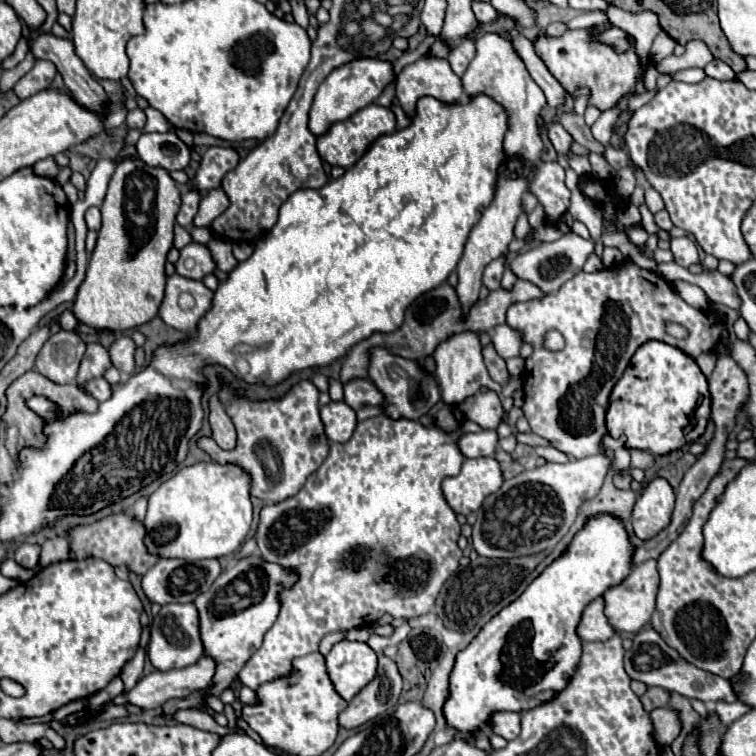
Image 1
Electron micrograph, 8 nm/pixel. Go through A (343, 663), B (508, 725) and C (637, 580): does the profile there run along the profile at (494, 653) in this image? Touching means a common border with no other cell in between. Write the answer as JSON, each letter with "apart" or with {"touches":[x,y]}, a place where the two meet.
{"A":"apart","B":{"touches":[497,711]},"C":{"touches":[618,583]}}

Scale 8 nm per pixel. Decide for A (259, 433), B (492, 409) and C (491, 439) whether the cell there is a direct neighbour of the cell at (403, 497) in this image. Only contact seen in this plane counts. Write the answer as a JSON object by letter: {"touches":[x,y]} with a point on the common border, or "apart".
{"A":{"touches":[304,482]},"B":{"touches":[473,421]},"C":{"touches":[461,437]}}

